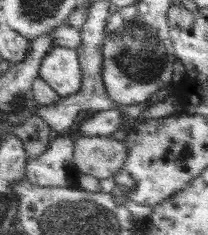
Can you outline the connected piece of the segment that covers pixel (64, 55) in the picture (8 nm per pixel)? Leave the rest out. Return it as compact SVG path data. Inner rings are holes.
M55 46L41 66L41 80L51 84L63 98L79 94L83 90L83 68L79 50Z

